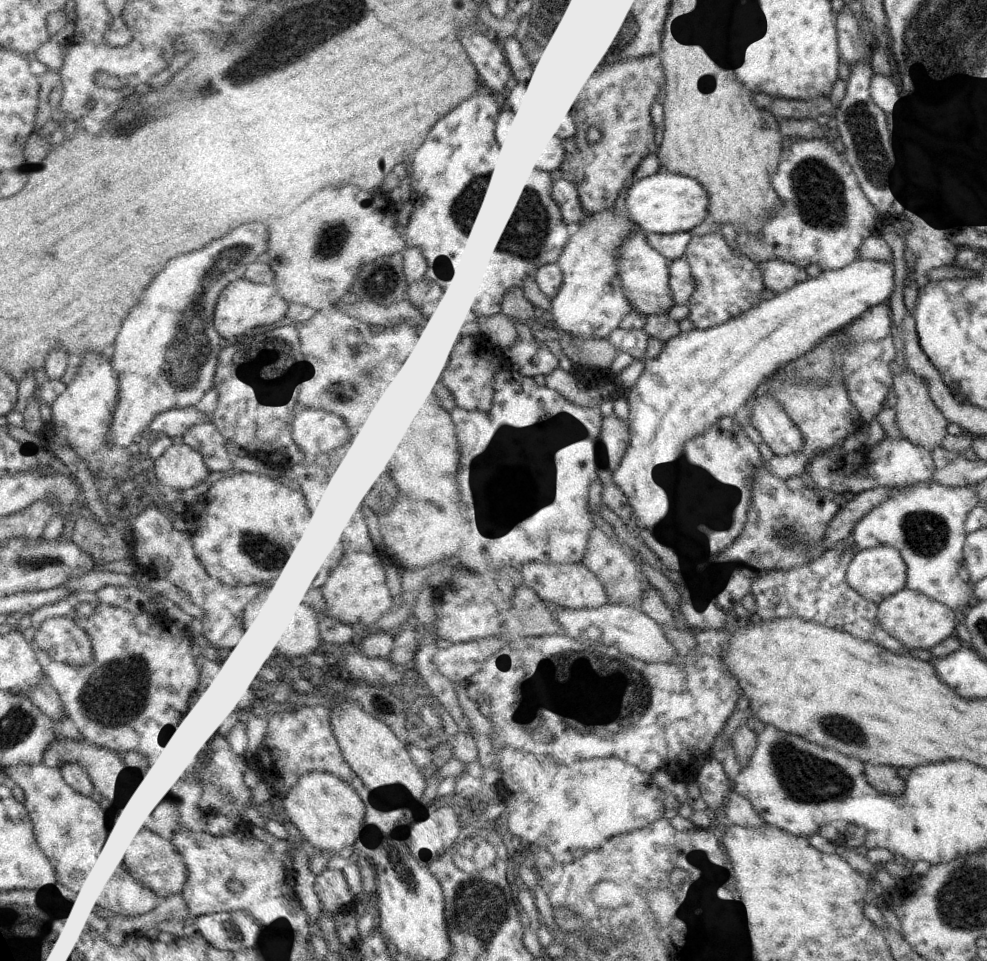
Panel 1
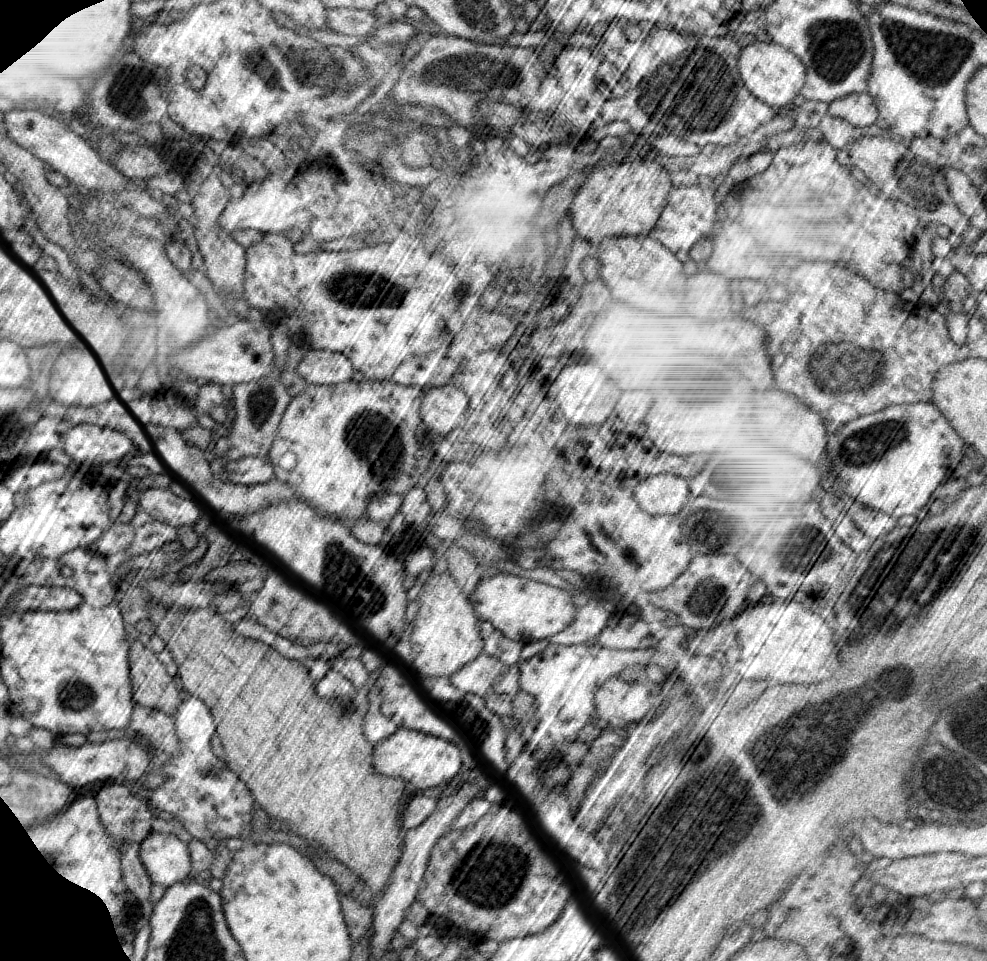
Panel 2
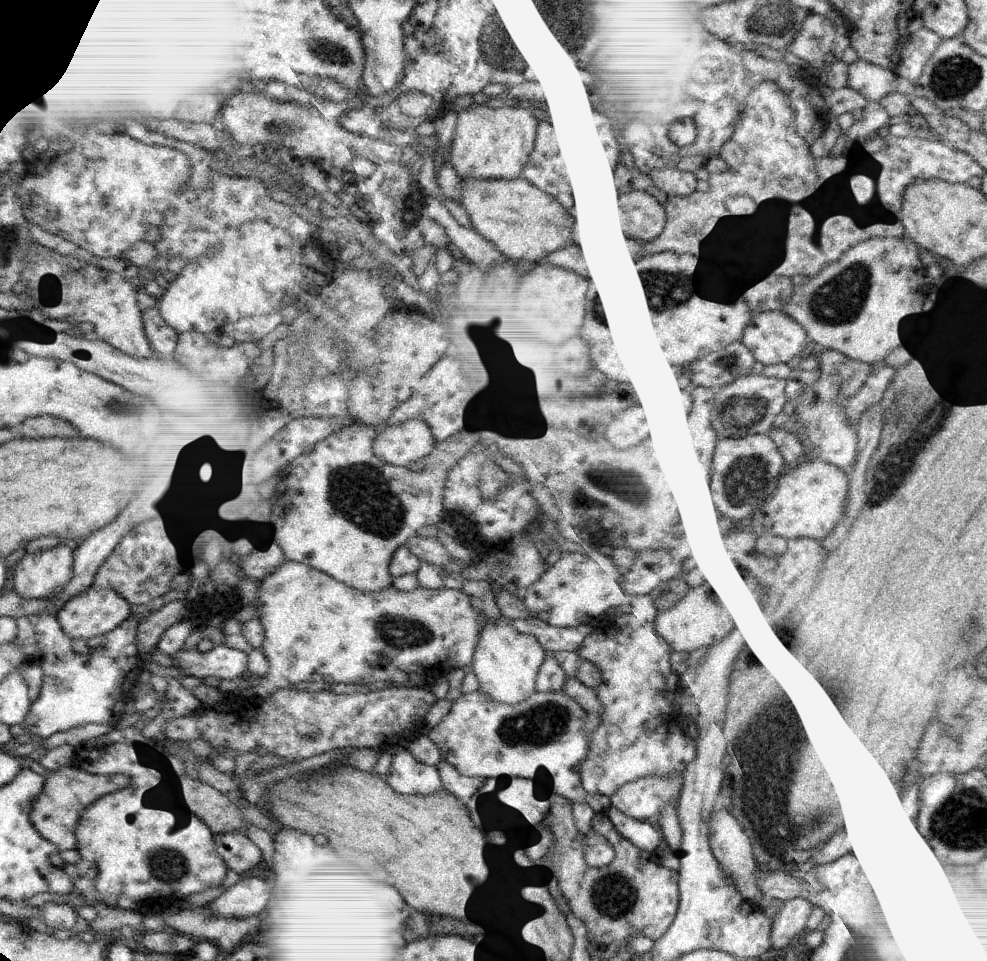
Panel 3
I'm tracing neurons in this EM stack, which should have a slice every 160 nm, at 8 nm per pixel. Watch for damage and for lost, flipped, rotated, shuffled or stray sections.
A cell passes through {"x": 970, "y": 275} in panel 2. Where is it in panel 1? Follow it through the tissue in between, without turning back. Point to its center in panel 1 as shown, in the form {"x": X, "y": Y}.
{"x": 6, "y": 662}

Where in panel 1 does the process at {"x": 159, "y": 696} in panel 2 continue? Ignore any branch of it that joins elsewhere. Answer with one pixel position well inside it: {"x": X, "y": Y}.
{"x": 919, "y": 419}

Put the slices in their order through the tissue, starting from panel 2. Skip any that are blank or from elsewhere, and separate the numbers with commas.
2, 3, 1

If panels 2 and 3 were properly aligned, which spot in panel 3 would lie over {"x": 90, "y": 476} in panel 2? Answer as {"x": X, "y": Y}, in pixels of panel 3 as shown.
{"x": 85, "y": 656}

